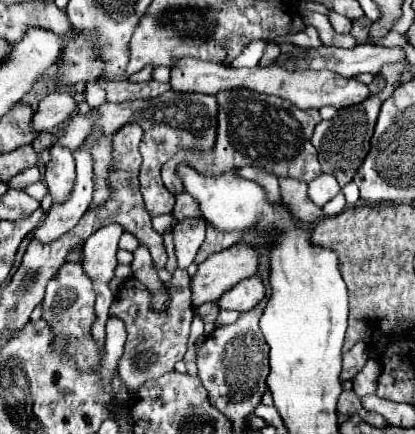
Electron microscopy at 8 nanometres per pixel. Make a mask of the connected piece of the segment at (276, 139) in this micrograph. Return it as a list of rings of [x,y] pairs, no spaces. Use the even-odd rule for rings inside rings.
[[[231,90],[219,92],[219,128],[217,128],[217,142],[213,152],[209,154],[191,154],[191,152],[177,152],[161,170],[161,178],[165,188],[179,196],[183,194],[183,182],[177,174],[177,166],[181,162],[201,166],[203,174],[219,176],[219,172],[229,172],[233,168],[253,166],[261,168],[267,174],[277,178],[295,178],[301,182],[311,182],[317,174],[321,174],[317,152],[311,144],[313,128],[321,122],[317,110],[299,110],[291,102],[279,100],[277,96],[257,94],[251,90]]]

